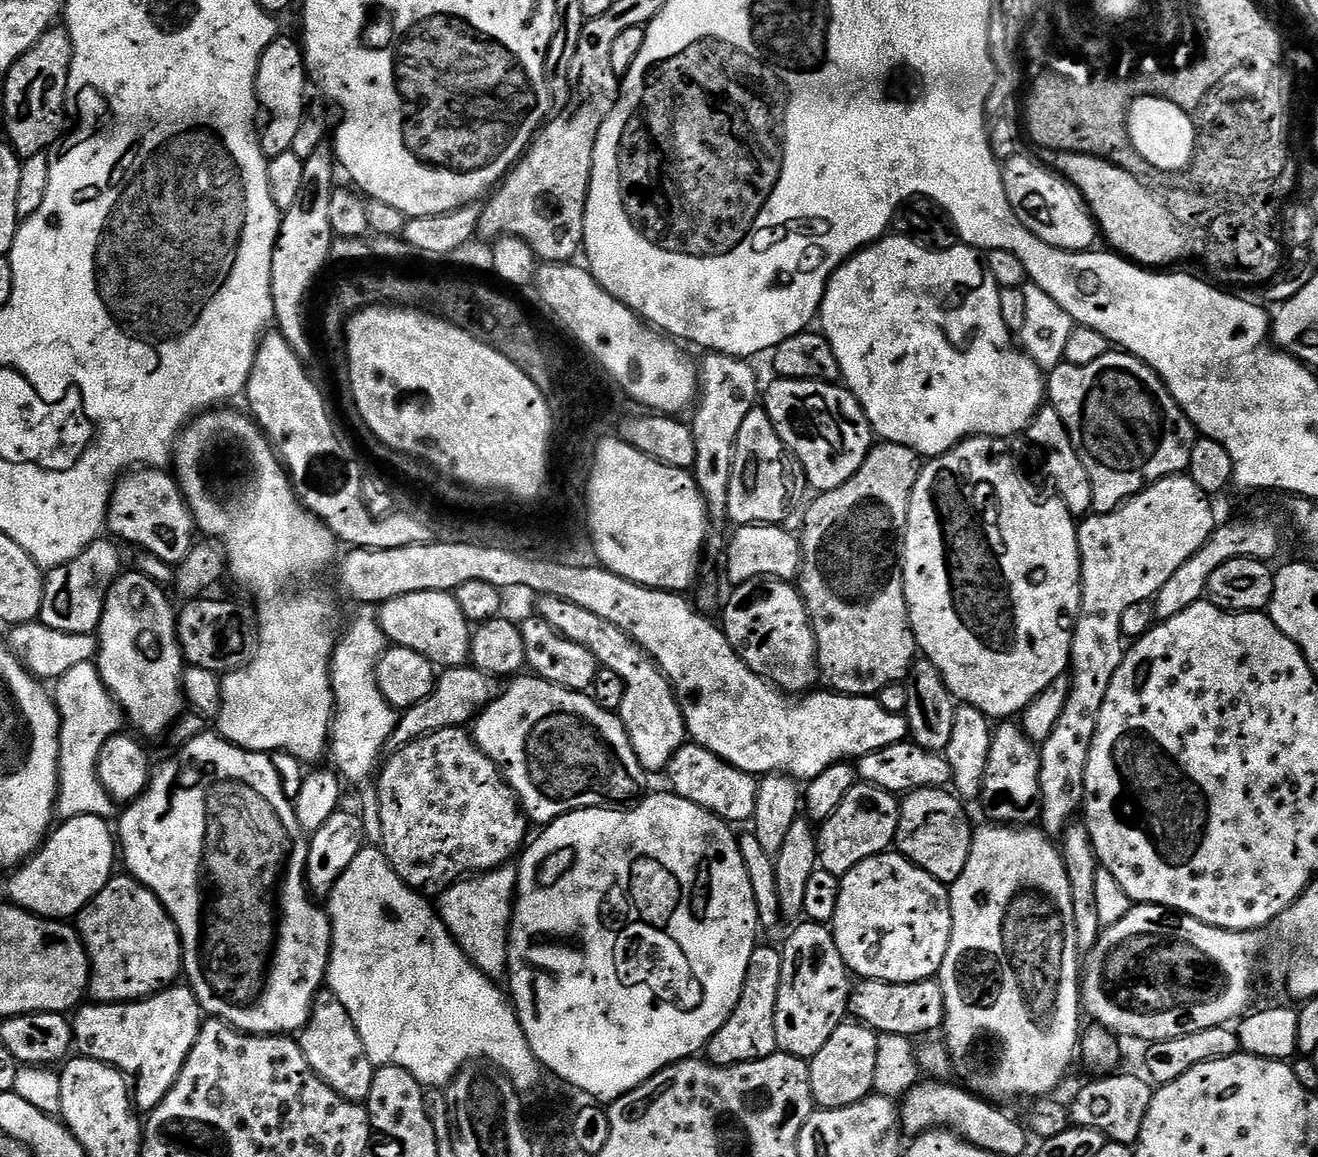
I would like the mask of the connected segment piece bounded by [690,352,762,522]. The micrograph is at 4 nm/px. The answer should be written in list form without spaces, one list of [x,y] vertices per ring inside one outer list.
[[[713,352],[705,355],[703,364],[699,365],[700,387],[698,389],[698,403],[695,405],[696,417],[690,420],[692,433],[694,434],[694,447],[698,449],[698,458],[694,462],[691,471],[696,478],[696,484],[708,504],[708,510],[713,521],[728,520],[728,499],[730,498],[730,474],[734,470],[734,450],[738,442],[738,430],[746,419],[746,414],[757,407],[758,397],[762,392],[760,380],[756,372],[751,368],[747,359],[738,356],[724,356],[721,352]]]

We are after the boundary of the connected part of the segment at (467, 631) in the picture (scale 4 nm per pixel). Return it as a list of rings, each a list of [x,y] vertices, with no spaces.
[[[453,593],[402,594],[379,605],[378,615],[380,625],[393,645],[418,650],[418,654],[422,654],[441,669],[463,668],[469,663],[473,629]]]

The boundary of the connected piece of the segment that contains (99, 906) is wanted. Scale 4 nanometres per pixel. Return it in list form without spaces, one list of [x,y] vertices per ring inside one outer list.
[[[127,874],[113,875],[107,886],[75,917],[74,927],[88,951],[90,996],[97,1004],[145,1000],[163,988],[175,985],[176,975],[181,975],[182,949],[176,923],[168,917],[168,912],[153,892]]]

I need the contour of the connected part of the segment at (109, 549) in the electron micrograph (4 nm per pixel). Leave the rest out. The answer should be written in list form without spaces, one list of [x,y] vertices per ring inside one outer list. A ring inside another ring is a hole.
[[[107,539],[95,540],[90,547],[82,550],[82,554],[78,554],[78,558],[51,569],[45,575],[39,623],[50,626],[50,630],[62,630],[66,634],[79,636],[87,636],[99,629],[110,586],[122,572],[121,549]]]

